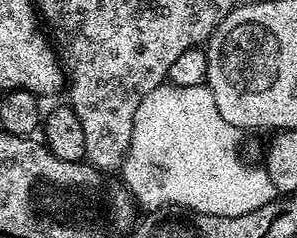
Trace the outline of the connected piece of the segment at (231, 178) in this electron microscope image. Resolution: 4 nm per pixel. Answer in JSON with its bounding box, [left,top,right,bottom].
[122,82,277,217]

